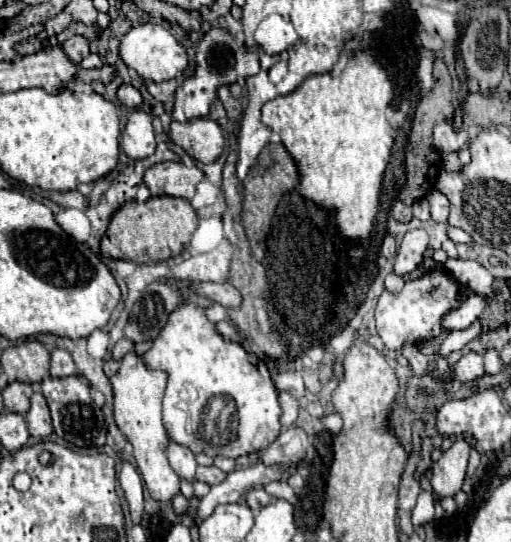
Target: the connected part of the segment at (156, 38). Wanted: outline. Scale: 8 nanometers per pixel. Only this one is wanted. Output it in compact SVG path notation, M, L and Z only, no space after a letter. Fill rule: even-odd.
M153 23L133 27L123 37L119 53L127 67L135 69L139 73L139 77L143 77L145 81L155 81L155 83L175 79L179 73L183 73L187 69L187 61L189 61L185 47L163 25L153 25Z

